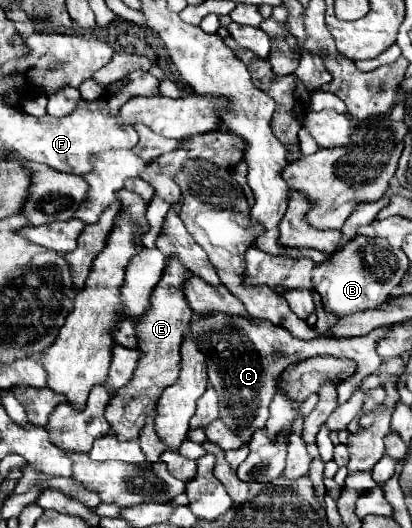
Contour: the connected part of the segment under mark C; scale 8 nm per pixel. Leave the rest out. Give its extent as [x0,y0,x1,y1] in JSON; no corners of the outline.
[191,314,389,442]

